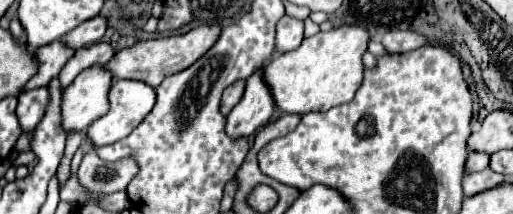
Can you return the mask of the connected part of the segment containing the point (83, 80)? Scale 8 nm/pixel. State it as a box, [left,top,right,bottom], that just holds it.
[60,65,112,135]

